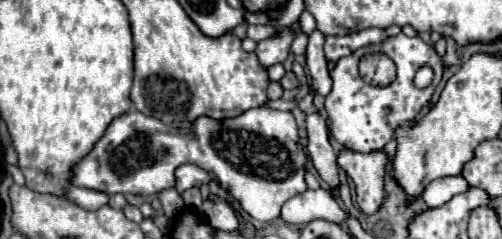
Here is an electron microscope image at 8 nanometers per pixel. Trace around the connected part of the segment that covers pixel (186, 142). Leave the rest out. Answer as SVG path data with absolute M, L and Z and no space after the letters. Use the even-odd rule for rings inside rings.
M268 106L250 108L244 114L236 118L224 118L214 120L208 116L200 116L192 122L192 128L188 130L168 130L164 122L152 116L144 116L138 110L126 112L118 116L106 130L106 134L96 142L92 152L80 160L80 164L74 168L74 186L84 186L92 190L100 190L106 194L140 194L140 196L152 196L160 194L162 190L176 186L176 168L182 164L196 164L204 168L226 192L230 192L240 206L256 220L260 222L272 222L280 216L282 204L290 200L296 194L302 194L306 190L304 172L306 172L306 154L300 146L296 122L292 112L274 110Z

